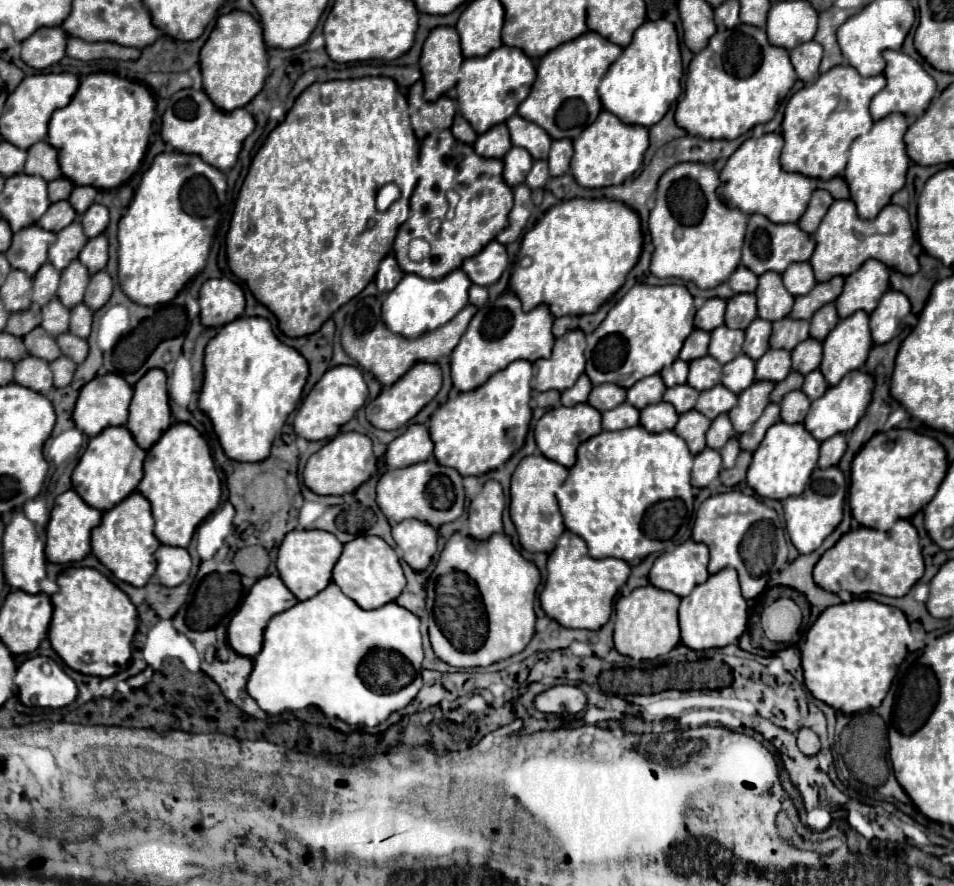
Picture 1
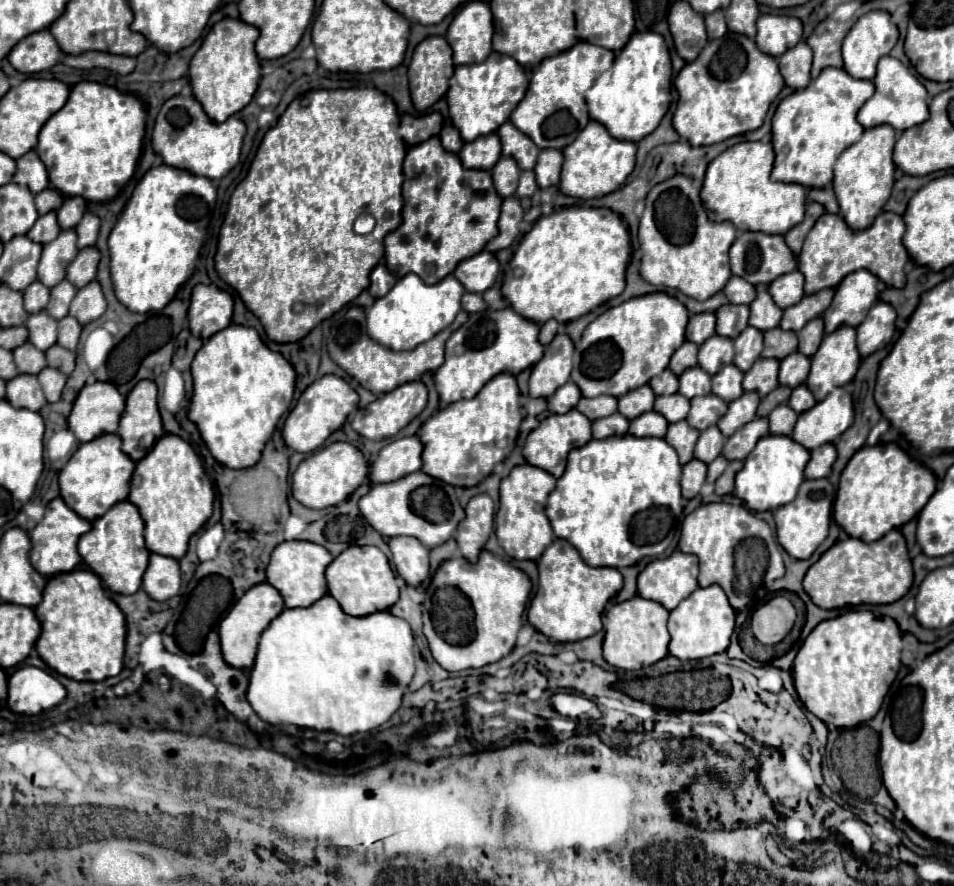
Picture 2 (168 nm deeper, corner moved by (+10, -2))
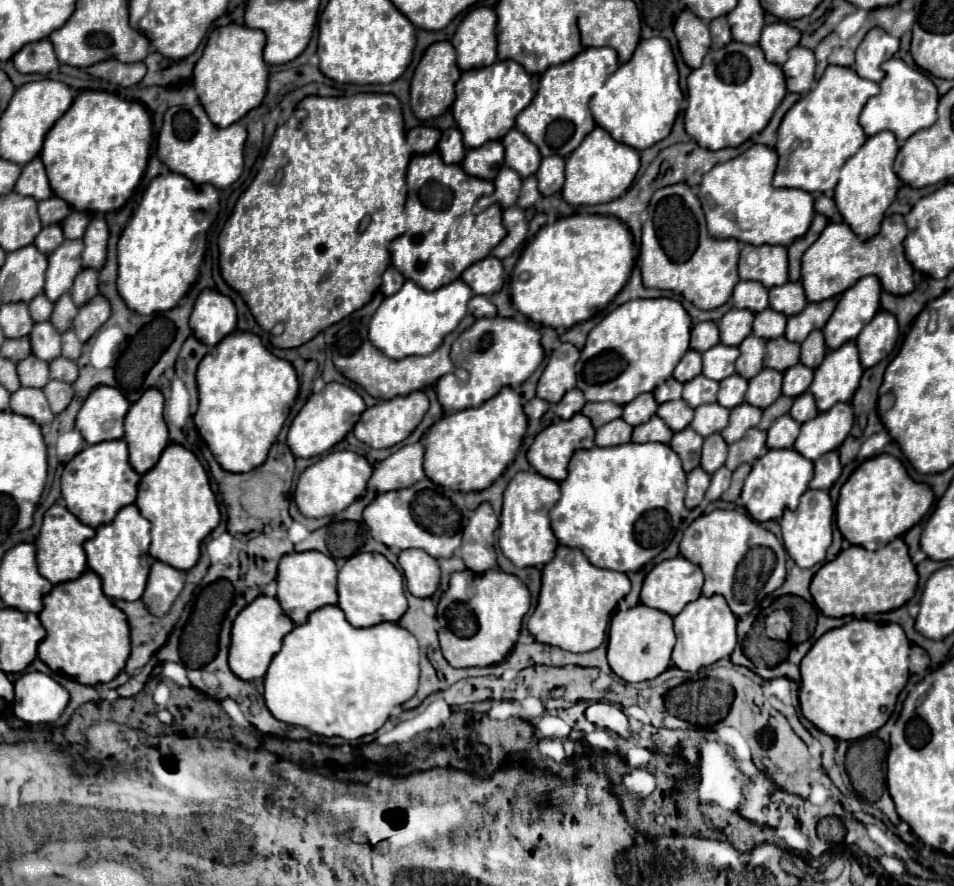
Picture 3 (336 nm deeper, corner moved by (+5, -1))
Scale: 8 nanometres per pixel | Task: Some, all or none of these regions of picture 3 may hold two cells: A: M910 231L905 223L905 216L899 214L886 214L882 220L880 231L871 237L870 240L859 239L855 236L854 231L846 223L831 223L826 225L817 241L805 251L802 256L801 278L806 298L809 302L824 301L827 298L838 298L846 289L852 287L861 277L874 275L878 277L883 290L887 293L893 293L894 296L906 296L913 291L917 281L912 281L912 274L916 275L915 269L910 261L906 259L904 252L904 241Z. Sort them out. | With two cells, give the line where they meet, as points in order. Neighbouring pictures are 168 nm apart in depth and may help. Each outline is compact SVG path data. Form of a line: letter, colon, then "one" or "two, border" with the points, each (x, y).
A: one

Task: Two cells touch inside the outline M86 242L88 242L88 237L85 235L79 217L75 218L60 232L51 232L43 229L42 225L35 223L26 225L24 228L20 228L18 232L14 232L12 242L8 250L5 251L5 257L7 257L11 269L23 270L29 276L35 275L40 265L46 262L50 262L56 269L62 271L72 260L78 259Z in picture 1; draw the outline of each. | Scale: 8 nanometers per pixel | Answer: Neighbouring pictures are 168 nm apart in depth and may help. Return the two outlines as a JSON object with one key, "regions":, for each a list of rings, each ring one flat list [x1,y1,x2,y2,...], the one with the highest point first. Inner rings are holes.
{"regions":[[[79,217,56,234,56,242,48,248,48,262,62,271,72,260,78,259,81,249,88,242,88,237,85,235]],[[40,224,26,225,14,232,5,257,11,269,23,270,29,276,35,275,40,265,48,262,48,248,56,242,56,232,43,229]]]}

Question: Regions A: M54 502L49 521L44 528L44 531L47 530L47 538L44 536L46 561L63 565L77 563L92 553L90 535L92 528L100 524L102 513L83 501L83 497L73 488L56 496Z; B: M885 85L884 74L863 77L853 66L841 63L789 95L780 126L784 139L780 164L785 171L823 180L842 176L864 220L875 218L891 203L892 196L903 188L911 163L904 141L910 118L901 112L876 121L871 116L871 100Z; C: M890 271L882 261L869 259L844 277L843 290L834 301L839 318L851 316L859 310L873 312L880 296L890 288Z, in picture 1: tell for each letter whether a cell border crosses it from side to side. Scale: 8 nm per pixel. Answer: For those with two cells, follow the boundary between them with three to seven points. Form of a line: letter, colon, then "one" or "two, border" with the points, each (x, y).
A: one
B: two, border (874, 121), (871, 127), (860, 134), (848, 147), (843, 175)
C: one

